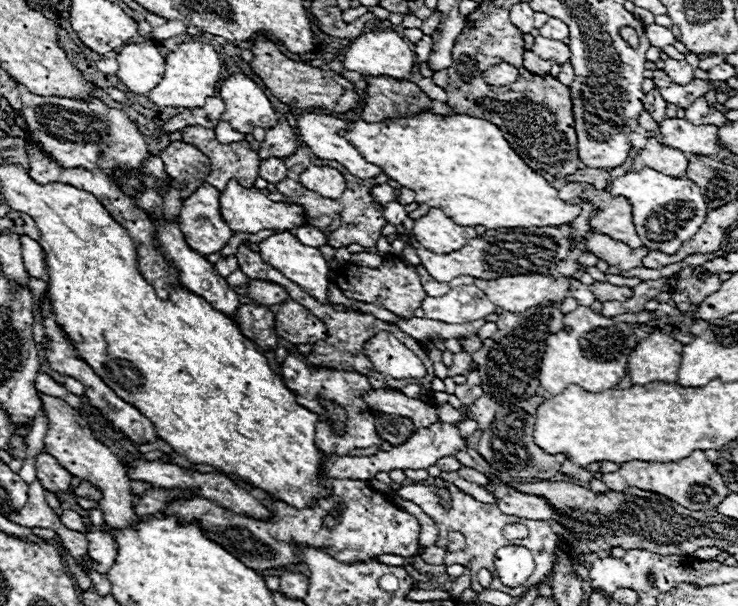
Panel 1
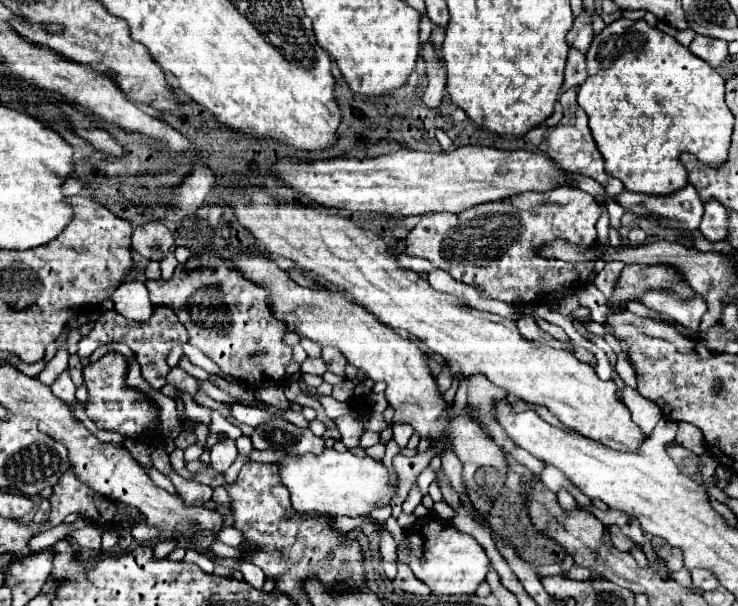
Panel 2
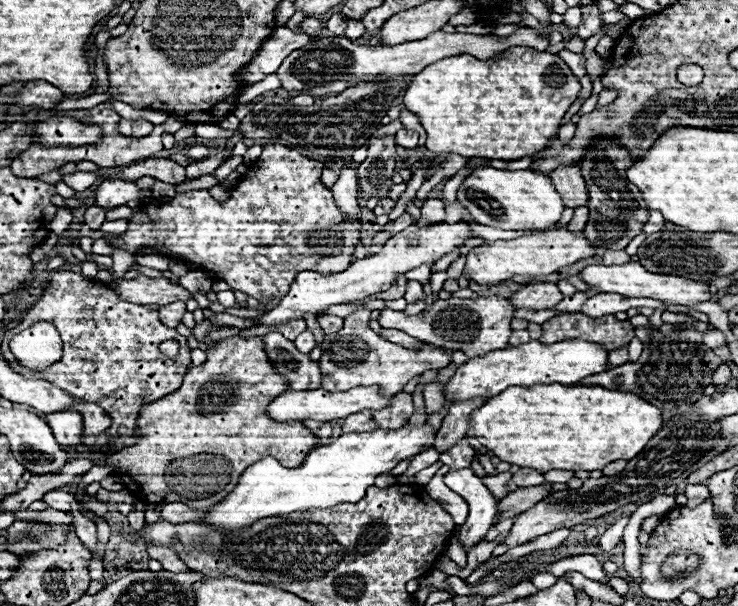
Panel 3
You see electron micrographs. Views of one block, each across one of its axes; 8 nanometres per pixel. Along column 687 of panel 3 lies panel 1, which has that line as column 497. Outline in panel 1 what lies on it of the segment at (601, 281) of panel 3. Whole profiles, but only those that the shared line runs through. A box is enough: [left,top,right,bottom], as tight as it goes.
[474,274,570,312]

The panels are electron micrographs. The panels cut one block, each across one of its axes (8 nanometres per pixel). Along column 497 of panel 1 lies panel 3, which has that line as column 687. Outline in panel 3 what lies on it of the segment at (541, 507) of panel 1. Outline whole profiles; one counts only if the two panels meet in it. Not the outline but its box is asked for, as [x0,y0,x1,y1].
[684,484,710,506]

